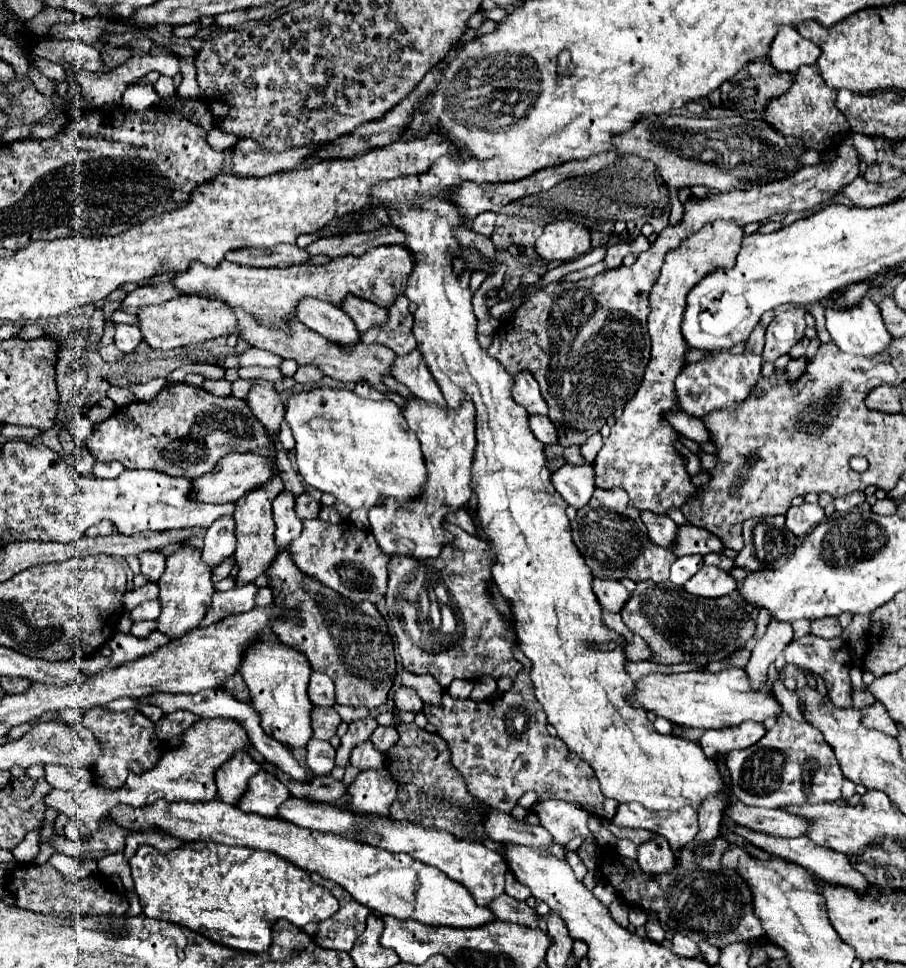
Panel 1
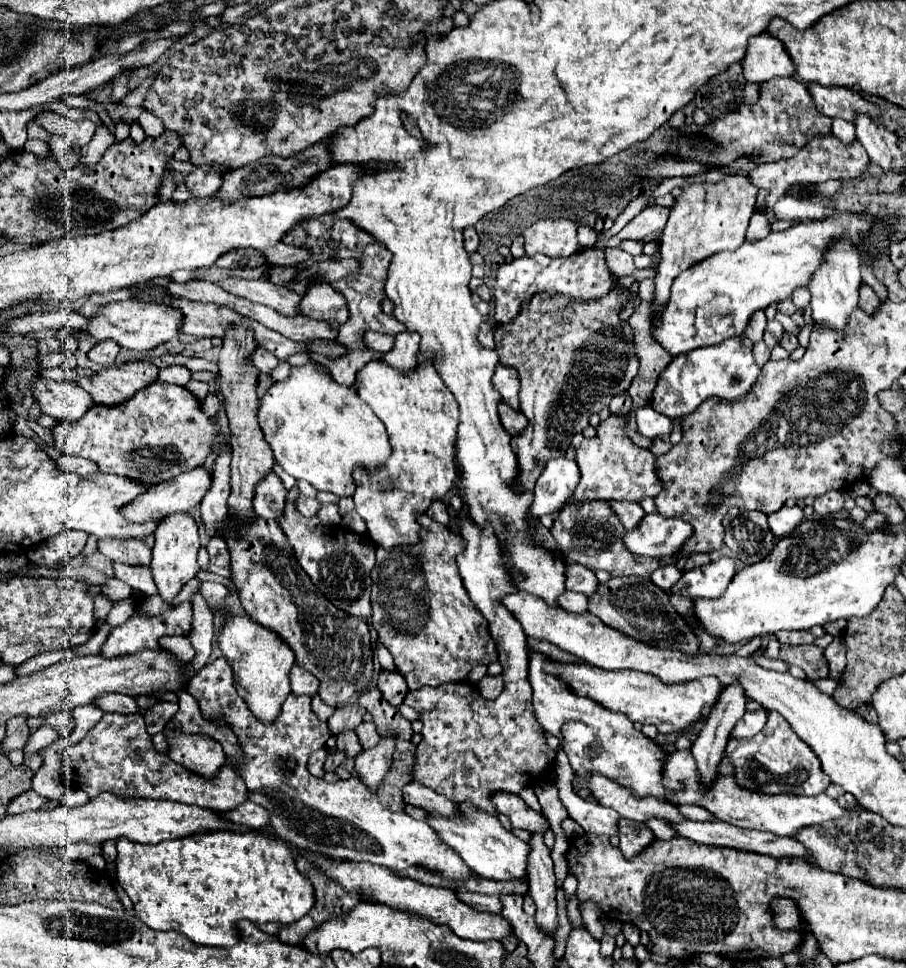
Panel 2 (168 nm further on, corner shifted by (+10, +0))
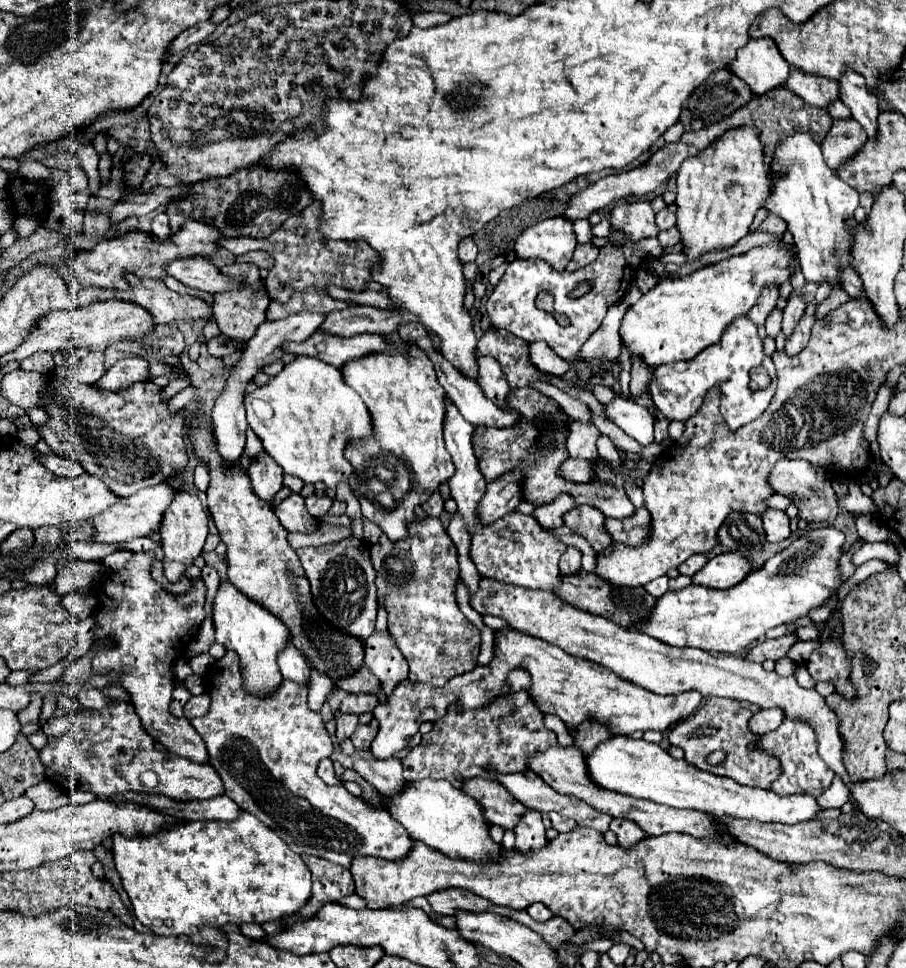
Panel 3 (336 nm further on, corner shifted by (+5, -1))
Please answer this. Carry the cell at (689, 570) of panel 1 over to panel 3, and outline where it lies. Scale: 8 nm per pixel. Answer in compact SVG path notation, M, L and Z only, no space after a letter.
M659 576L659 578L655 578L655 580L651 580L649 584L645 584L645 588L647 588L647 592L651 592L655 598L659 598L659 596L663 596L667 590L669 590L669 576Z

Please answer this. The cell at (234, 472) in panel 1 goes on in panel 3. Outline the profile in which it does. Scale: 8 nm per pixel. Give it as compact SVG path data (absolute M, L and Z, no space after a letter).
M163 482L163 484L151 486L151 488L143 488L143 492L137 492L129 498L121 498L119 504L115 504L115 506L103 510L99 516L95 516L95 520L93 520L95 530L97 530L95 540L101 544L115 544L115 542L125 542L125 540L153 534L161 526L161 518L177 494L179 494L179 488Z

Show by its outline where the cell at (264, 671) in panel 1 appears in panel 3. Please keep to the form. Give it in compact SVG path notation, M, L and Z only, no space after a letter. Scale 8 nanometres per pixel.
M223 582L219 586L213 604L213 622L215 622L215 640L223 644L227 650L235 650L241 658L243 688L257 696L273 694L283 682L277 656L283 648L287 648L291 636L285 624L279 618L271 616L271 612L267 614L267 610L261 608L259 604L243 596L231 582Z

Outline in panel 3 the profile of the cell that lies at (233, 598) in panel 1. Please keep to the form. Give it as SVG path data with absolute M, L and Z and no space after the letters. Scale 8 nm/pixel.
M139 552L133 556L133 560L123 572L105 572L103 580L93 588L101 604L101 616L97 616L99 628L95 636L107 636L115 644L115 648L99 648L93 660L93 670L101 672L107 668L115 668L117 672L123 672L123 688L131 694L135 710L143 720L143 728L171 754L199 764L207 764L209 752L203 744L203 738L195 732L189 720L175 718L169 711L171 692L175 688L175 676L169 664L179 658L179 652L173 646L187 648L191 634L199 630L205 618L205 586L203 580L197 578L193 580L193 590L189 590L187 594L167 594L149 576L153 558L153 552Z

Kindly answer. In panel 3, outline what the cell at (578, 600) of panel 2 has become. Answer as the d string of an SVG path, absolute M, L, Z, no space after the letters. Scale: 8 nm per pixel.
M509 512L505 518L487 524L487 528L471 540L471 560L475 562L481 576L513 586L541 588L549 592L555 592L563 584L559 560L565 550L567 544L557 540L551 530L545 530L531 514L521 512Z

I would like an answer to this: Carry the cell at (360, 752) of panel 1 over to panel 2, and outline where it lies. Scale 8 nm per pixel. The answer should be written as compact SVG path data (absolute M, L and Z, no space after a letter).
M342 731L336 735L336 739L338 739L338 751L344 751L346 757L356 757L362 751L354 731Z

